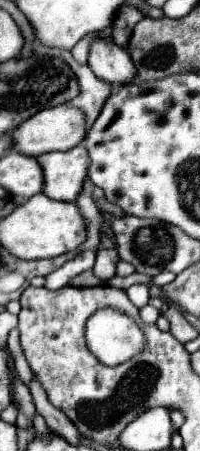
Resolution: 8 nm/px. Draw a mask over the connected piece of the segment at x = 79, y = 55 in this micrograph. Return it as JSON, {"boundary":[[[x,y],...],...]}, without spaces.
{"boundary":[[[110,26],[108,30],[102,30],[102,32],[96,32],[96,34],[88,34],[88,36],[84,36],[84,38],[80,40],[80,44],[76,44],[76,46],[72,48],[72,56],[74,56],[74,60],[80,62],[80,64],[86,64],[90,42],[92,42],[94,38],[100,38],[100,36],[102,36],[102,38],[110,38],[110,32],[112,32],[112,26]]]}

